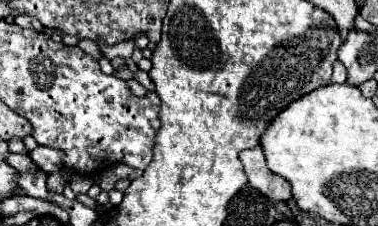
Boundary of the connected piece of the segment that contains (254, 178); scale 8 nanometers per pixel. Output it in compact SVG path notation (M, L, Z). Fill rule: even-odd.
M262 147L242 151L240 153L240 161L244 165L248 183L256 191L260 191L262 195L270 197L272 201L288 201L288 199L292 199L290 183L284 177L280 177L280 175L276 175L276 173L272 173L268 169Z

